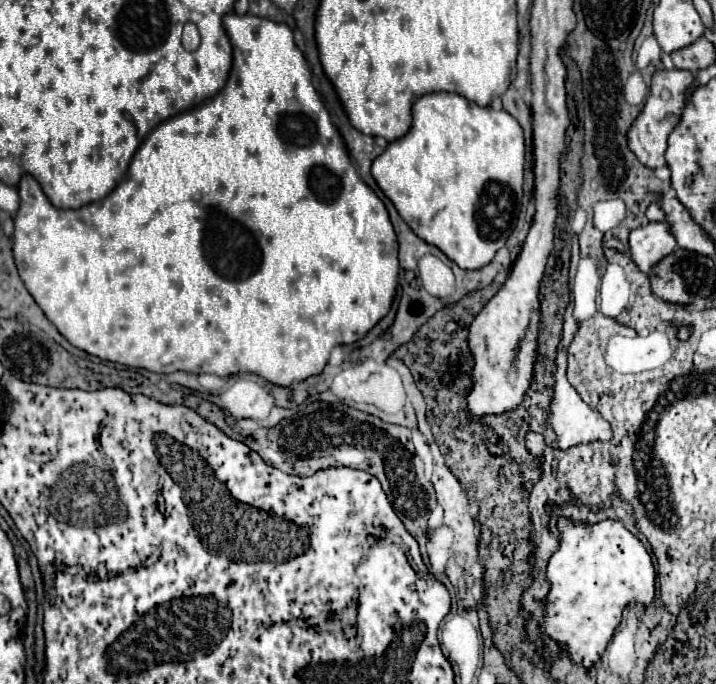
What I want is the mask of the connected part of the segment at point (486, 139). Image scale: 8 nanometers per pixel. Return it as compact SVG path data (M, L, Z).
M424 94L412 106L410 132L388 144L372 164L372 176L380 190L394 202L398 214L410 224L414 234L440 248L464 270L486 266L516 228L522 204L524 136L520 124L504 110L480 108L458 94Z

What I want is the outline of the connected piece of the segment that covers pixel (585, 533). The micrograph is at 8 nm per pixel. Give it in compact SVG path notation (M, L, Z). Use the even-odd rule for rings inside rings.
M560 520L560 546L558 552L550 558L548 564L548 580L550 594L546 600L546 616L544 616L544 634L554 638L562 648L570 652L574 662L582 662L584 666L592 666L600 660L606 644L610 642L614 628L622 620L622 608L628 602L650 604L654 600L654 566L644 544L632 536L622 522L606 520L594 526L576 524L570 520Z

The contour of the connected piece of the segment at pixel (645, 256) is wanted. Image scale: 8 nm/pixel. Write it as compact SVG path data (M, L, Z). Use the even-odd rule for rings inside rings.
M650 222L630 232L630 252L642 272L650 272L664 256L676 250L676 238L668 222Z

